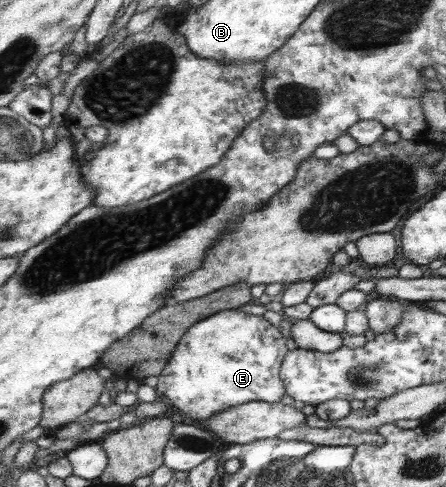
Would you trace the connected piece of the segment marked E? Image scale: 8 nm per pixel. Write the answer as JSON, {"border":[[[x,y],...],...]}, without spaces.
{"border":[[[240,308],[228,309],[209,316],[189,328],[175,348],[164,371],[158,376],[156,388],[163,400],[179,408],[182,411],[181,415],[192,423],[250,401],[279,403],[288,395],[284,378],[280,373],[289,352],[287,337],[273,323],[269,323],[261,315],[245,313]]]}

